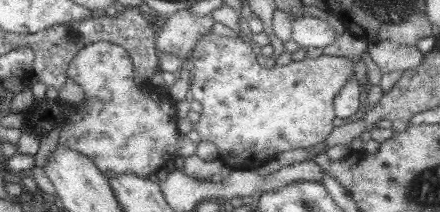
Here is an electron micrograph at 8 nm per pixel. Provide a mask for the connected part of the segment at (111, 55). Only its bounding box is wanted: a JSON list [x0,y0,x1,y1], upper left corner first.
[24,41,179,178]

